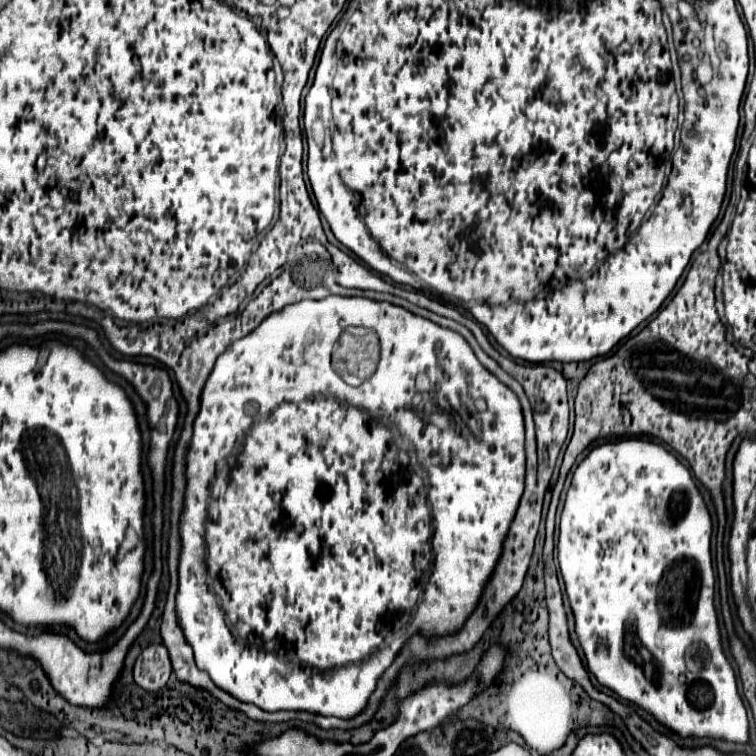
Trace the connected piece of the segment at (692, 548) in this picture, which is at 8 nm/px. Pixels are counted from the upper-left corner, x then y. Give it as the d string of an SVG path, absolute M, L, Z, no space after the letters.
M622 439L618 443L604 443L600 447L594 447L586 455L586 459L576 467L562 509L562 517L560 517L558 563L570 599L570 607L574 611L576 633L584 649L588 669L590 673L596 675L596 679L604 687L612 689L622 699L628 699L630 703L636 703L642 709L650 711L660 723L664 723L666 727L670 727L682 737L696 735L696 737L716 737L716 739L746 743L748 741L746 709L738 695L734 671L720 645L720 631L718 631L718 619L714 609L714 571L712 571L712 557L710 557L710 533L712 533L710 515L690 477L690 471L662 445L642 441L642 439Z

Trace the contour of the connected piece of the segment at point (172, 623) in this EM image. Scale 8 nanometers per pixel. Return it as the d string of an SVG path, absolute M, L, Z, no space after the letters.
M172 585L172 593L168 593L168 601L164 607L164 617L162 617L162 639L170 653L174 673L178 675L180 681L186 681L196 687L204 687L206 691L210 691L214 697L220 699L220 687L216 687L214 681L210 679L210 675L194 663L192 647L188 645L184 631L178 623L176 593L178 593L178 589L176 589L176 585Z

